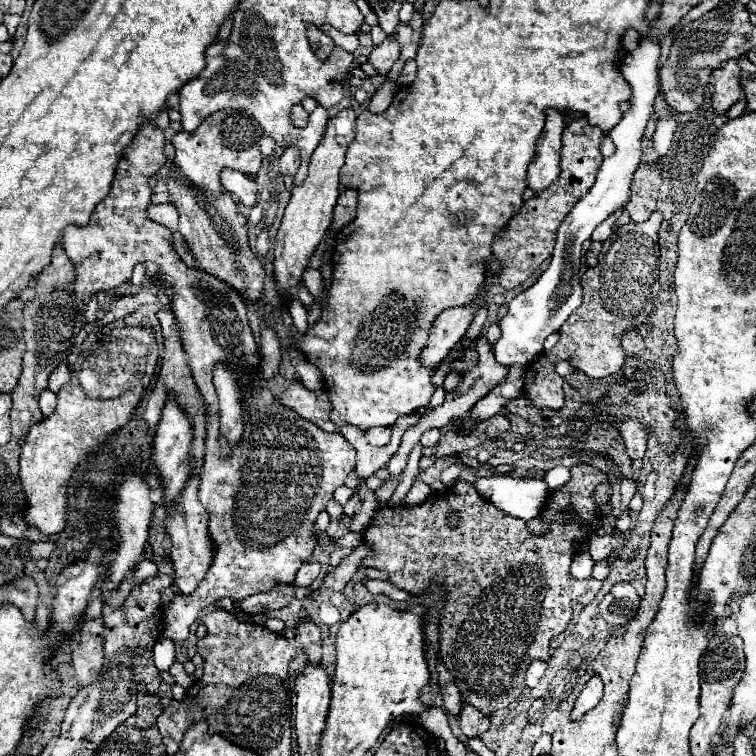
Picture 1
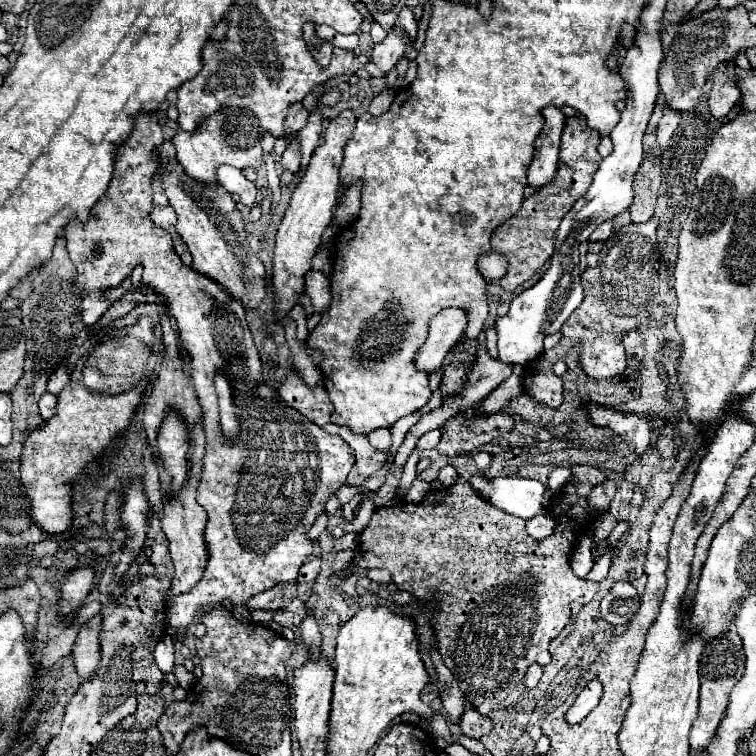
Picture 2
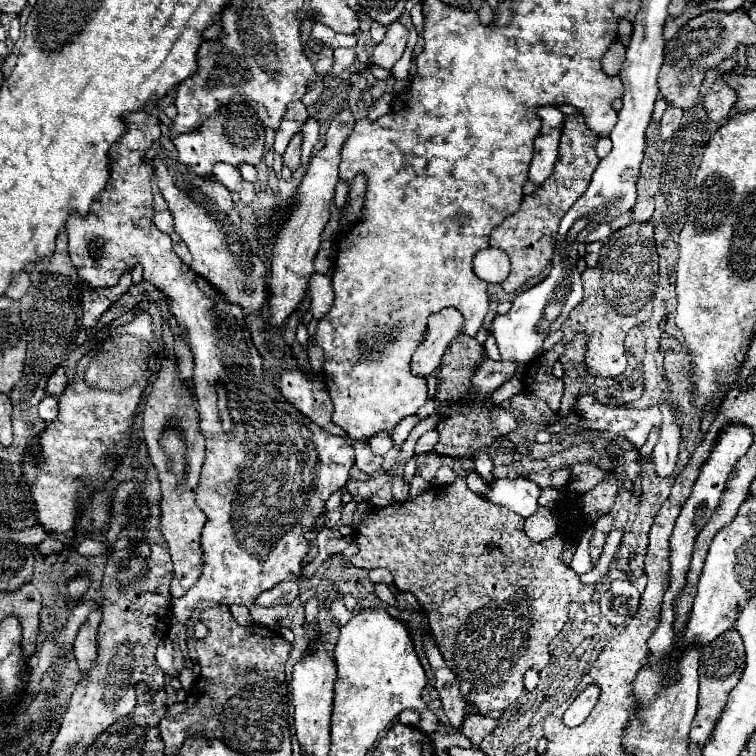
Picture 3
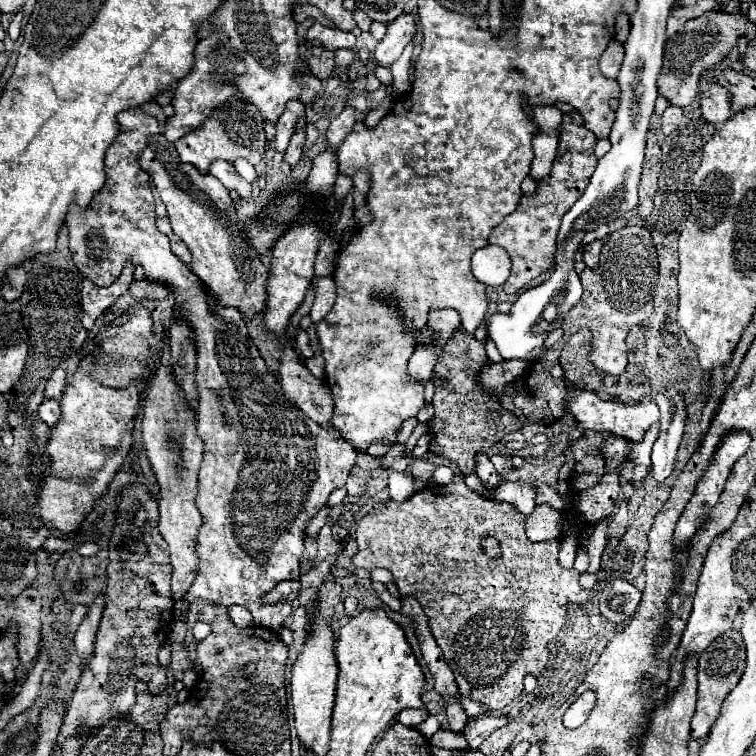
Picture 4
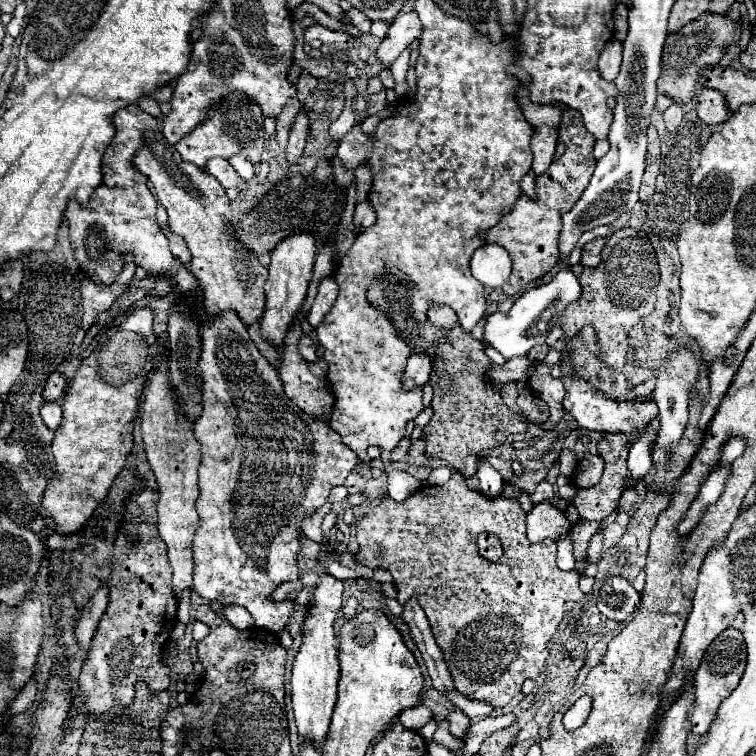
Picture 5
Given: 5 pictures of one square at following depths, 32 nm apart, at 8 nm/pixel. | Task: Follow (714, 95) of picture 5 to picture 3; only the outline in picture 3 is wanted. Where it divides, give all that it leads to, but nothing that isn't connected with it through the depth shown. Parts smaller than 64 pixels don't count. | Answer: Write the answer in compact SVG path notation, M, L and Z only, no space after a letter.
M716 78L716 82L706 92L702 102L708 118L714 122L722 122L732 114L732 104L736 102L736 94L722 82L722 78Z

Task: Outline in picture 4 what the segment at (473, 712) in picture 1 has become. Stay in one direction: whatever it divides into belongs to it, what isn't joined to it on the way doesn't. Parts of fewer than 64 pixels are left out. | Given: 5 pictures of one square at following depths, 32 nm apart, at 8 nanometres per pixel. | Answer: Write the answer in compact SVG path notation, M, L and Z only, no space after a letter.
M482 716L482 718L478 718L478 720L468 722L468 728L464 728L464 738L468 740L466 750L478 750L484 738L488 738L494 730L506 726L508 722L510 722L508 716L500 716L500 718Z

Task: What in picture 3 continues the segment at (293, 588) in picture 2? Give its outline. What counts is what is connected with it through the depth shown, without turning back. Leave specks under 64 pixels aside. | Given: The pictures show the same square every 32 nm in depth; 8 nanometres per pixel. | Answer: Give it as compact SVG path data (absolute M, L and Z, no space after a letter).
M298 580L294 582L280 582L272 590L258 596L260 606L278 606L278 604L290 604L298 598Z

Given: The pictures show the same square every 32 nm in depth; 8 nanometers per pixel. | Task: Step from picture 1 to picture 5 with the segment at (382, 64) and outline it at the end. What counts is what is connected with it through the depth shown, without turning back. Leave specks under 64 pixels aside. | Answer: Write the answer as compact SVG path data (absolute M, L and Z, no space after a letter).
M416 12L400 14L390 26L388 36L382 40L382 44L376 50L382 64L390 66L402 54L402 50L408 48L420 34L422 34L422 22L418 14Z

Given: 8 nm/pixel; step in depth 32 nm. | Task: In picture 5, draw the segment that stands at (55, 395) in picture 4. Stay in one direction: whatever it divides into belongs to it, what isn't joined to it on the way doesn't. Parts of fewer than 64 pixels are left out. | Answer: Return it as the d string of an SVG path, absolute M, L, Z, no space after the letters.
M52 372L46 380L46 386L44 386L44 400L46 402L58 402L62 396L64 396L64 390L66 390L66 378L62 372Z

